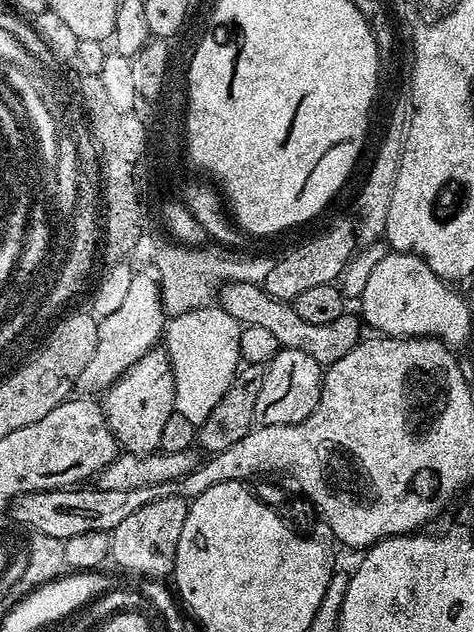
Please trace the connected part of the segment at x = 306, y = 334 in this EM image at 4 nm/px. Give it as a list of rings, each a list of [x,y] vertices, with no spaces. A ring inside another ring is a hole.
[[[225,282],[221,286],[219,306],[232,315],[239,324],[256,328],[265,333],[270,333],[279,346],[287,349],[302,349],[306,354],[316,359],[319,365],[328,367],[336,363],[336,359],[344,355],[357,345],[361,335],[361,322],[357,316],[344,313],[328,324],[310,324],[300,319],[294,307],[285,301],[280,301],[271,296],[263,286],[248,282]]]

